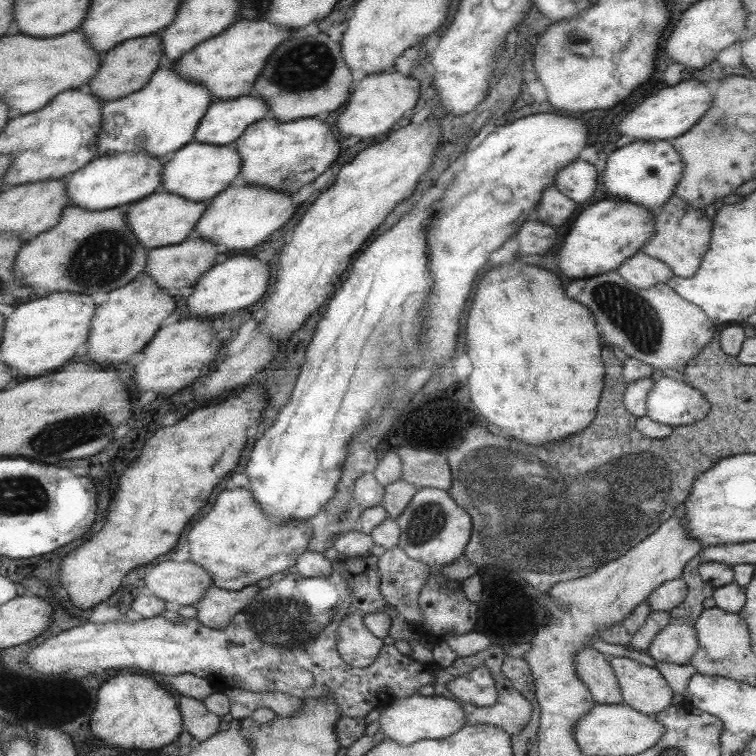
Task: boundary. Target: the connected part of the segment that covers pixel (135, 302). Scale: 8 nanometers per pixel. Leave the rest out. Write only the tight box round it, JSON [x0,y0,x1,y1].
[88,272,176,364]

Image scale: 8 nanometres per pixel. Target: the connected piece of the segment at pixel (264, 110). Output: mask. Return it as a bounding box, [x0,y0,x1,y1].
[195,94,269,145]

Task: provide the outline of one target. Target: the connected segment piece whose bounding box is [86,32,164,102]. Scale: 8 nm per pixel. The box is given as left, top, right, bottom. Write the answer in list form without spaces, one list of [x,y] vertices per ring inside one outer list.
[[[162,32],[145,37],[131,38],[114,46],[102,55],[100,70],[88,82],[86,88],[104,102],[132,94],[148,84],[152,73],[164,61]]]

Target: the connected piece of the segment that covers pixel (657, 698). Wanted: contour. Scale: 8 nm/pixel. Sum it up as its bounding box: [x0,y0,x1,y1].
[610,657,673,715]

